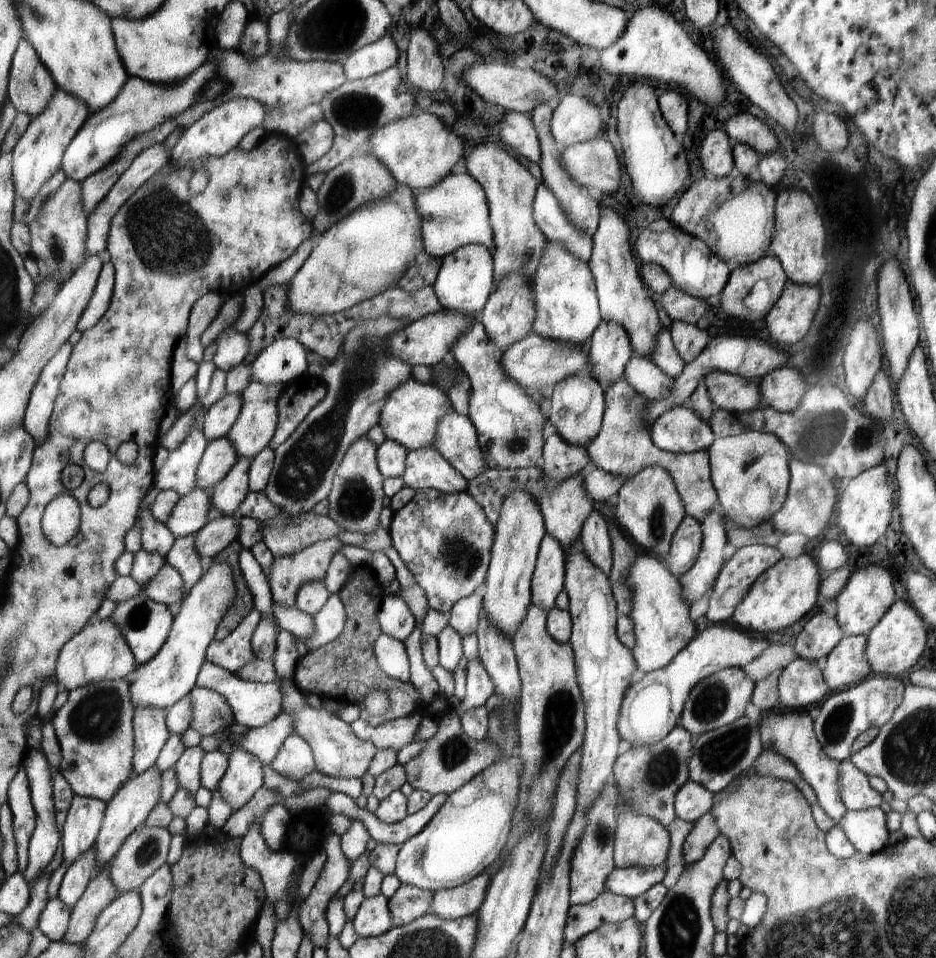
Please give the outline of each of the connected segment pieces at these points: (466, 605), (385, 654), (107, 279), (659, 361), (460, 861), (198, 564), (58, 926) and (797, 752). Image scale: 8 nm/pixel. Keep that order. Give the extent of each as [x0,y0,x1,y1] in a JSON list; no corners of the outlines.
[[449,588,485,637],[373,632,409,680],[78,260,117,335],[647,325,686,378],[394,754,523,893],[167,535,207,596],[40,897,73,941],[759,709,848,825]]

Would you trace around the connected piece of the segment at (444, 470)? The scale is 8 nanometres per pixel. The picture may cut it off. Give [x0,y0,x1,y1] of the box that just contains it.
[402,446,468,493]

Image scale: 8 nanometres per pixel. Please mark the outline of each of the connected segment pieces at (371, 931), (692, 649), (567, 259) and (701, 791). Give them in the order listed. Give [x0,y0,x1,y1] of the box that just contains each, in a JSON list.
[[352,893,393,937],[619,623,772,746],[532,240,602,348],[675,780,715,822]]

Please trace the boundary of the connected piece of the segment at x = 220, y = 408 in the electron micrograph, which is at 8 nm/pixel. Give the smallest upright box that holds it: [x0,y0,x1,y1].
[204,393,241,444]

